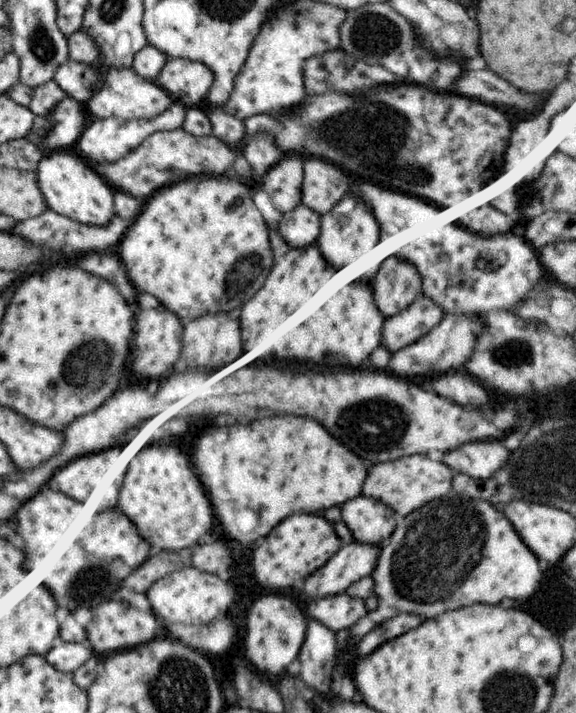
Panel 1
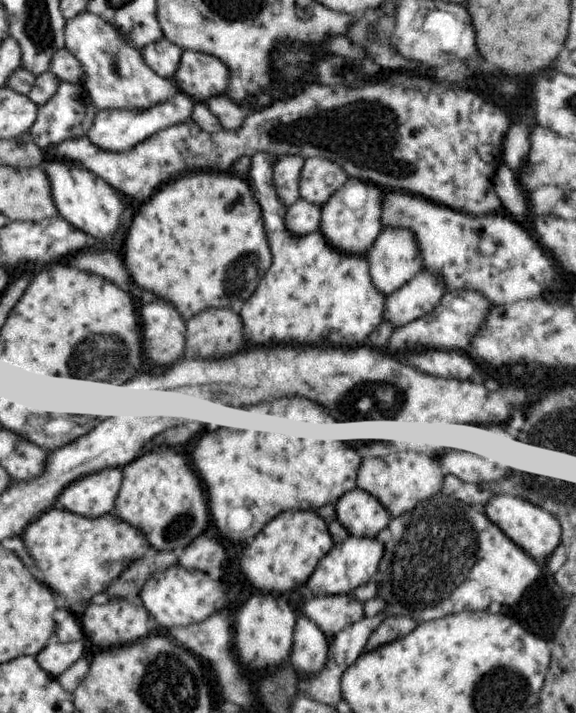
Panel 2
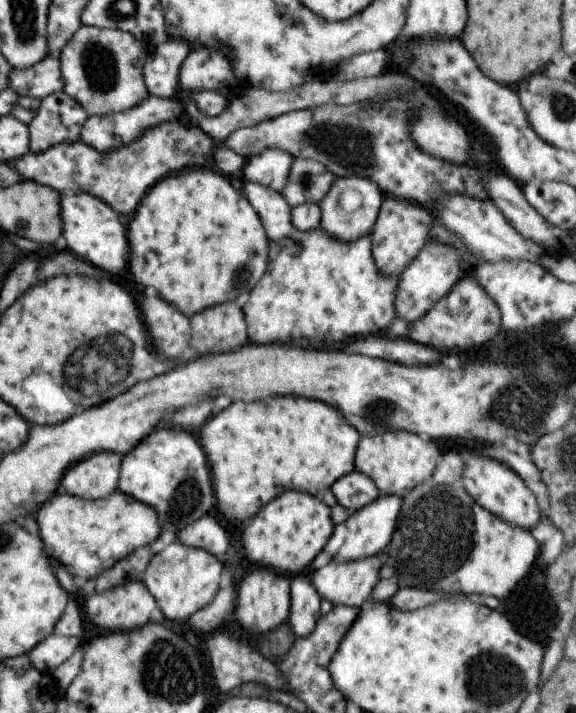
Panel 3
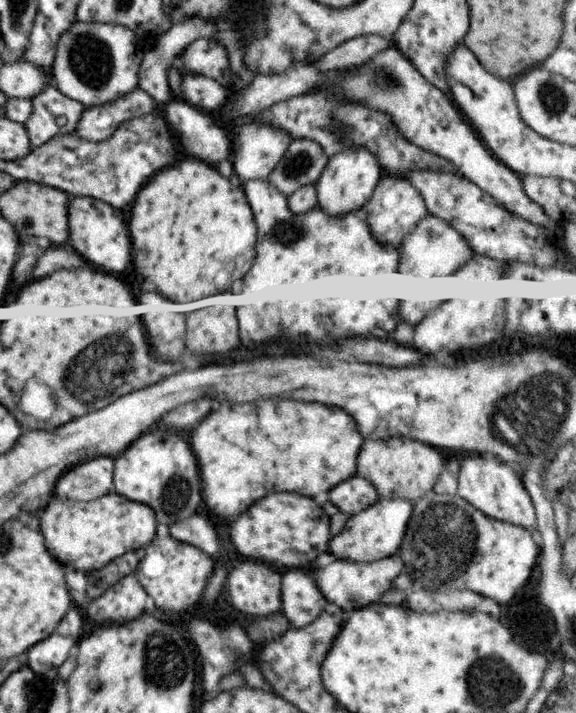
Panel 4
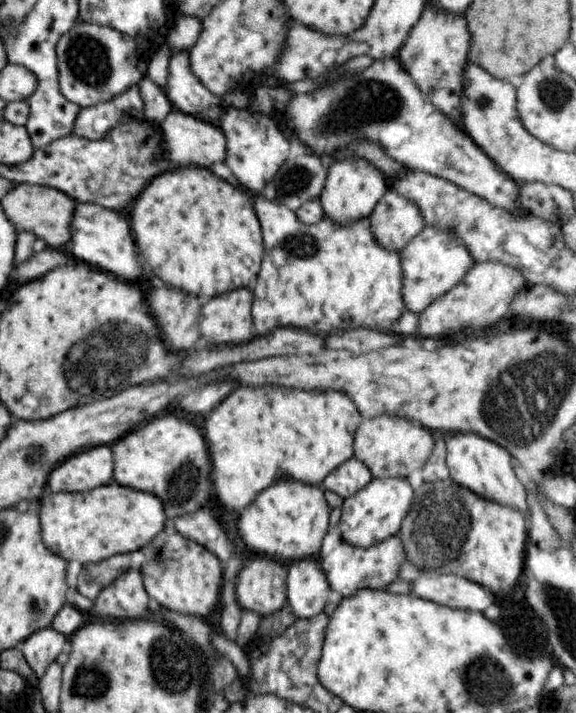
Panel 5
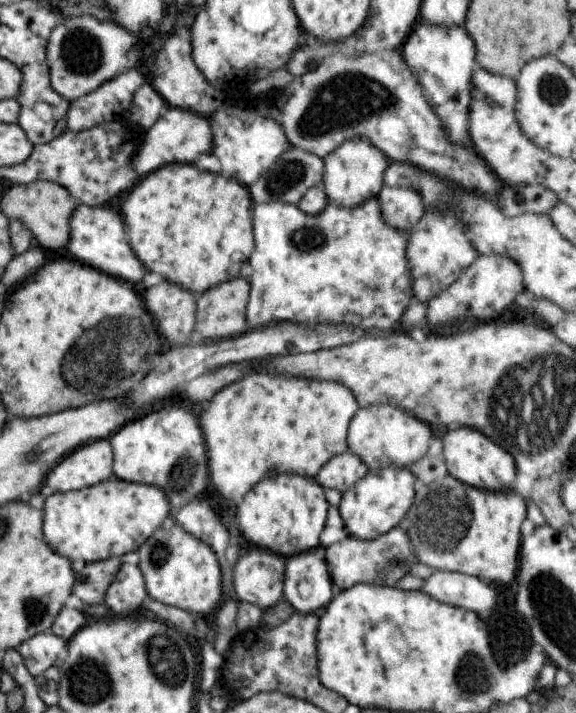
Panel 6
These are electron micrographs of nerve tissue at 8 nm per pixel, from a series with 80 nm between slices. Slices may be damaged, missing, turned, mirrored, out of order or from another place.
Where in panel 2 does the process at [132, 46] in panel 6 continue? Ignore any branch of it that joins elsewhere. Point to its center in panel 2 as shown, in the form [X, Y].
[116, 75]

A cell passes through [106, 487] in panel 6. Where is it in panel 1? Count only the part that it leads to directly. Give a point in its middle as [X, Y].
[80, 556]

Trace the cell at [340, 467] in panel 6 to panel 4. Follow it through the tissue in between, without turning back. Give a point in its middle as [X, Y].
[352, 496]

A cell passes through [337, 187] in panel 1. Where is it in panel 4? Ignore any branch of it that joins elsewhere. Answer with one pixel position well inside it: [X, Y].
[302, 163]

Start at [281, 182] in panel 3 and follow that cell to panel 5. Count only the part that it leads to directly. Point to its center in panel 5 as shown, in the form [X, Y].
[256, 148]

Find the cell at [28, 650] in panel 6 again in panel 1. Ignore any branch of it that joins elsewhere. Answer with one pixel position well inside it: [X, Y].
[68, 658]

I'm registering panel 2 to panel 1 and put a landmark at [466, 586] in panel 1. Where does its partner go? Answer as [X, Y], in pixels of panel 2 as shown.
[459, 592]

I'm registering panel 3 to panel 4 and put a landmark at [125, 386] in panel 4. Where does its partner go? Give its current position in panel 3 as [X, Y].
[129, 379]

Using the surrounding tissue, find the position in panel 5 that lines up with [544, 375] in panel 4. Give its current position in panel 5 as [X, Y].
[538, 360]

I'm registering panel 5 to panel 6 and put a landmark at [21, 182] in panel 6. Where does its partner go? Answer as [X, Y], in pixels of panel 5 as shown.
[24, 183]

